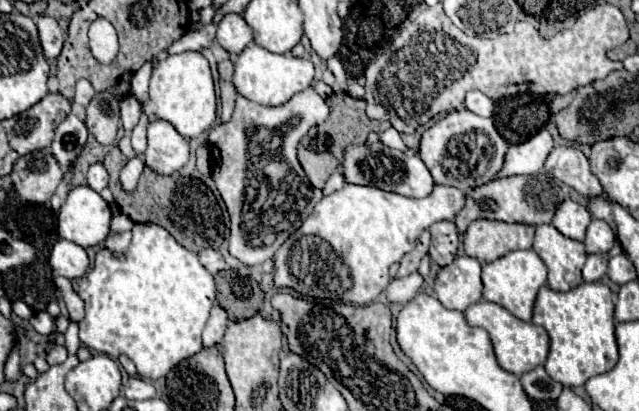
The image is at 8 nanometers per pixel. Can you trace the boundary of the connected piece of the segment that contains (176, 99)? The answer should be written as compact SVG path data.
M182 52L168 56L154 68L150 78L150 100L156 118L168 120L184 138L198 138L216 122L216 92L208 60L200 52Z

